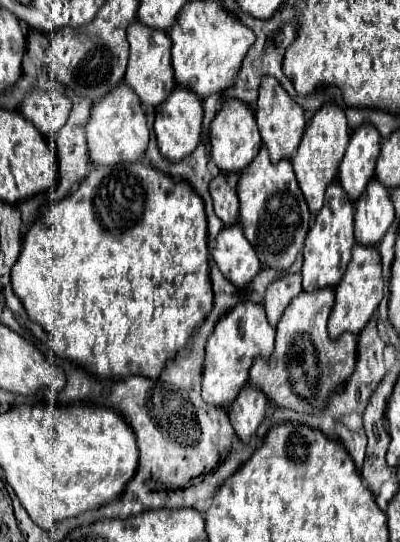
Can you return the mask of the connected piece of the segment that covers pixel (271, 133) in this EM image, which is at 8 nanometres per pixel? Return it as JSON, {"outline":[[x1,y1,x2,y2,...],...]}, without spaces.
{"outline":[[266,75,260,83,260,95,256,103,256,121,260,127,262,143,266,145,272,163,278,163,280,159,290,159,302,139,302,131,306,127,306,115,304,115,304,109,298,103,294,103,292,97,270,75]]}

